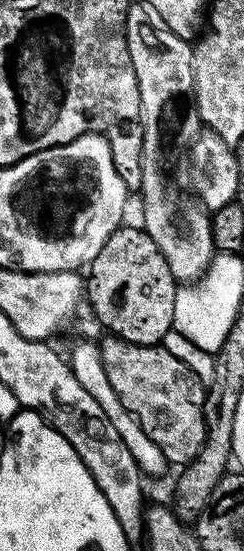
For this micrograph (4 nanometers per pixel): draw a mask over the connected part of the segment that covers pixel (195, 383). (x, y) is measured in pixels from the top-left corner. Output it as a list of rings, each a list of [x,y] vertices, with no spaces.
[[[115,336],[101,337],[99,343],[106,380],[122,400],[122,408],[136,417],[142,432],[162,448],[162,456],[173,467],[183,468],[194,461],[207,440],[203,414],[206,386],[201,376],[160,344],[139,346]]]

